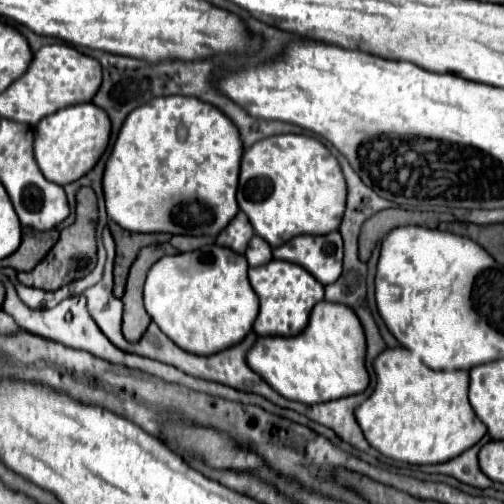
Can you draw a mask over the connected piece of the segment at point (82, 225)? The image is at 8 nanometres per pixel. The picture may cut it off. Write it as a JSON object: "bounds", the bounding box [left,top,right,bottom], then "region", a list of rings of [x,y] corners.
{"bounds":[17,188,97,290],"region":[[[79,188],[77,190],[77,218],[71,226],[61,230],[61,236],[57,244],[49,250],[49,254],[31,270],[31,272],[19,272],[17,278],[21,284],[31,286],[31,288],[41,288],[41,290],[57,290],[65,286],[67,282],[85,278],[93,268],[95,268],[95,254],[97,254],[97,244],[95,244],[95,228],[97,228],[97,196],[91,188]]]}

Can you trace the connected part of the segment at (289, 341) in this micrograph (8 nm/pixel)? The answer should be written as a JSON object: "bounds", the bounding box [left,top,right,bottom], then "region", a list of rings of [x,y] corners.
{"bounds":[247,302,369,406],"region":[[[319,302],[309,318],[307,328],[297,336],[263,336],[257,338],[247,354],[247,364],[277,394],[307,406],[359,394],[369,384],[365,368],[365,334],[355,312],[343,304]]]}

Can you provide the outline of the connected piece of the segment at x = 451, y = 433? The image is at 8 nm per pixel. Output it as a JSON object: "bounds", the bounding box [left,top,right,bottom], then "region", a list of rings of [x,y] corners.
{"bounds":[355,348,487,464],"region":[[[387,348],[373,360],[373,370],[377,376],[377,386],[373,394],[361,402],[355,410],[357,424],[361,426],[367,442],[379,450],[383,456],[407,464],[441,464],[447,462],[461,452],[469,450],[473,444],[477,444],[487,428],[479,418],[475,416],[469,400],[467,400],[467,388],[469,388],[469,372],[457,370],[457,372],[435,372],[429,368],[421,368],[415,364],[411,352],[407,348]]]}

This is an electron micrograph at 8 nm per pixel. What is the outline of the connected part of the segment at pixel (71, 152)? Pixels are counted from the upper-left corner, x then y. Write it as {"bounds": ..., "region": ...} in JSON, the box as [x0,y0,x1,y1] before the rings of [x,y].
{"bounds":[35,102,111,184],"region":[[[93,102],[73,104],[45,116],[35,128],[35,160],[43,176],[55,184],[69,184],[87,174],[107,148],[111,134],[111,122],[105,110],[99,110]]]}

